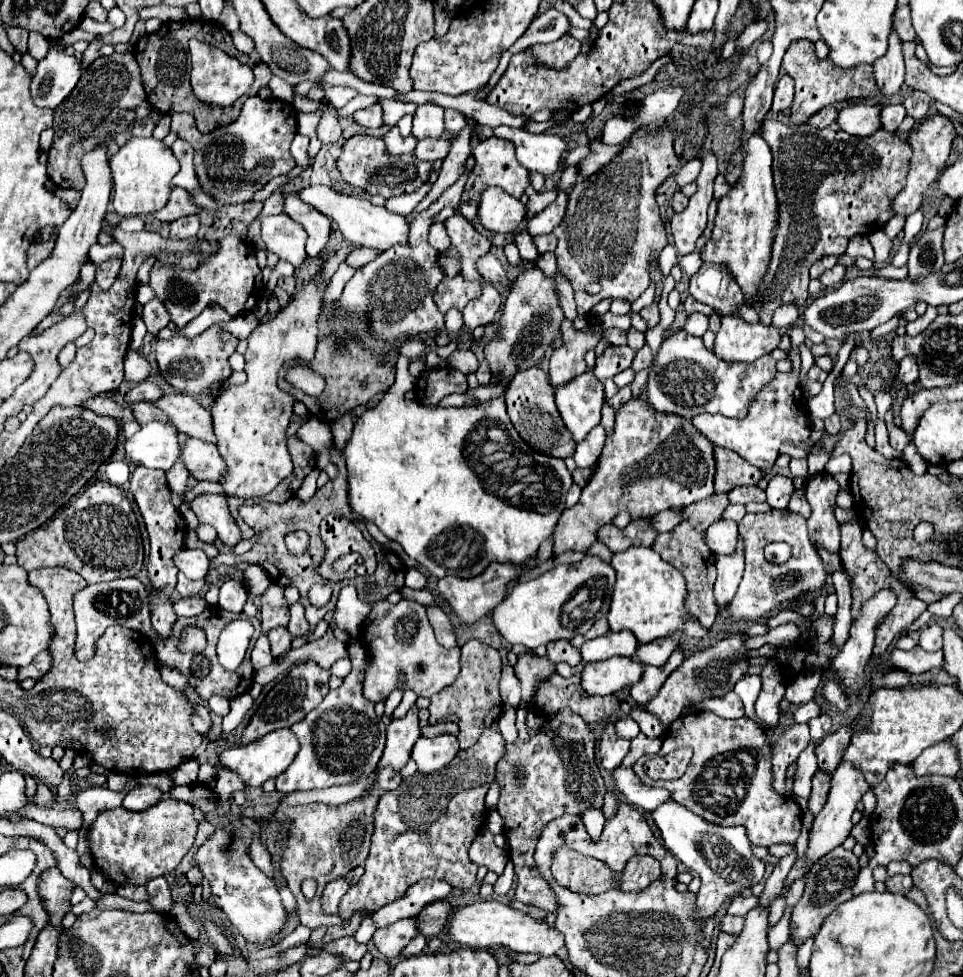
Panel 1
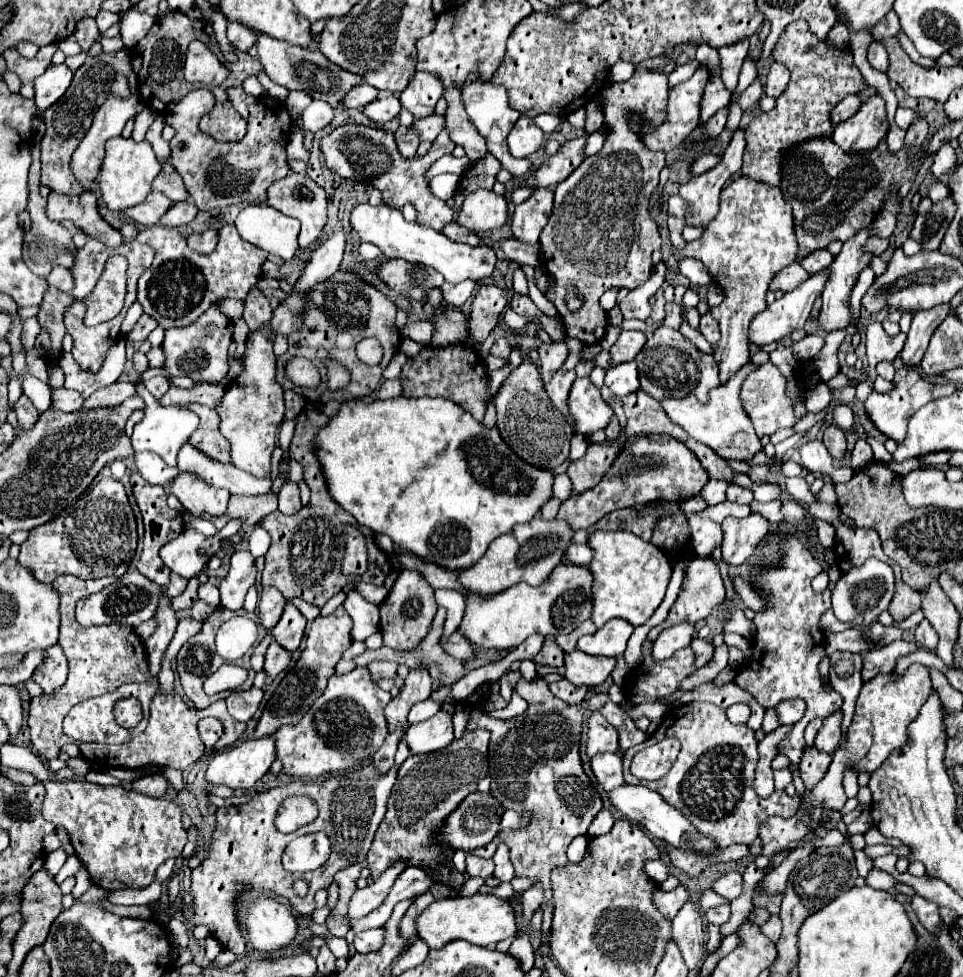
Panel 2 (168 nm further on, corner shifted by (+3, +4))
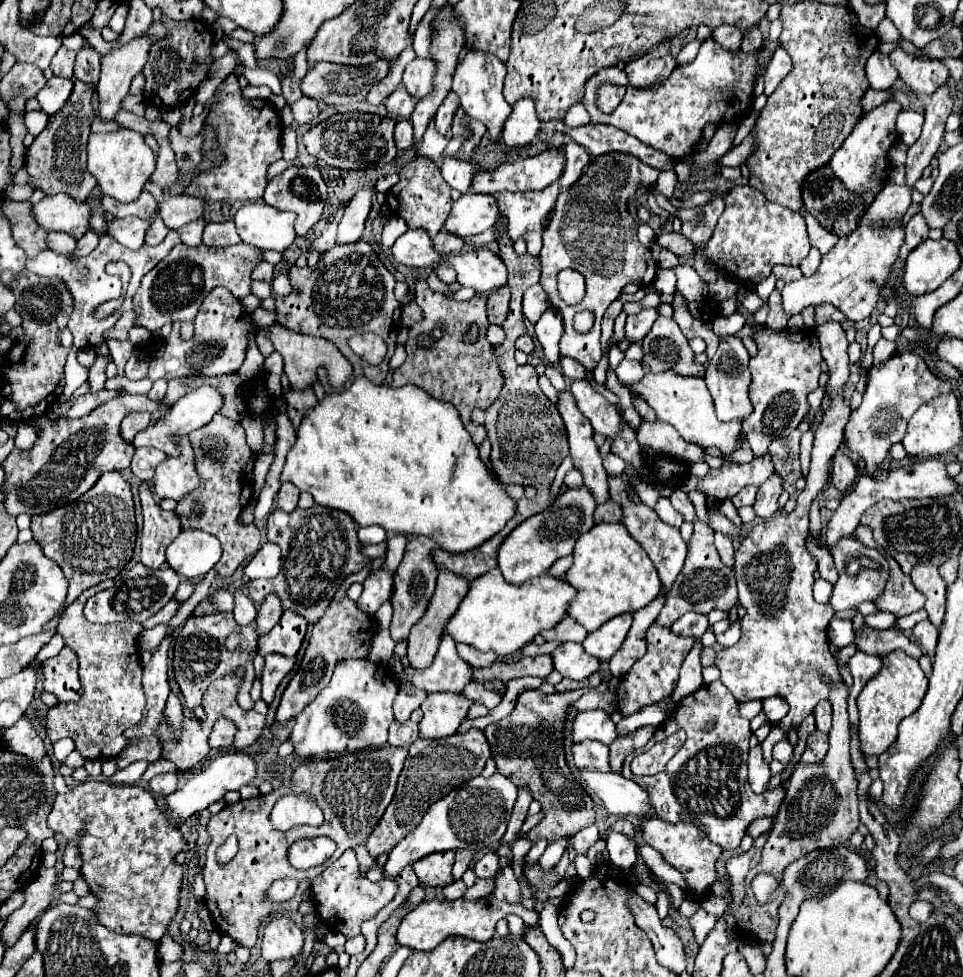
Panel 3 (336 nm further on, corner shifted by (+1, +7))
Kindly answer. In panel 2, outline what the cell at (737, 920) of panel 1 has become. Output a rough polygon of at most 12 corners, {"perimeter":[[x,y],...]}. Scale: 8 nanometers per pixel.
{"perimeter":[[730,904],[706,910],[710,924],[722,926],[730,916]]}

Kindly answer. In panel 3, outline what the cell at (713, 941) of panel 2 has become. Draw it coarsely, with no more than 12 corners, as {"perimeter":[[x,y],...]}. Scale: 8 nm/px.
{"perimeter":[[699,908],[690,918],[698,945],[702,945],[717,922]]}

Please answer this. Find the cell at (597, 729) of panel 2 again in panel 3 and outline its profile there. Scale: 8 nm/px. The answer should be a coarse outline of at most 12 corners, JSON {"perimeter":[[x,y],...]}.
{"perimeter":[[604,711],[578,713],[572,741],[594,739],[610,745],[616,725]]}

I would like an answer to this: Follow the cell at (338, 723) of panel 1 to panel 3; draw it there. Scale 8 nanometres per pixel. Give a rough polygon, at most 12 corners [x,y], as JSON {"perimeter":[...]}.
{"perimeter":[[340,661],[294,719],[300,757],[384,747],[398,685]]}

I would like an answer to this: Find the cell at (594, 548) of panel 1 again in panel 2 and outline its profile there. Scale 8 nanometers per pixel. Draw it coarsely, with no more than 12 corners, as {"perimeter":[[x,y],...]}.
{"perimeter":[[570,544],[566,556],[572,564],[592,562],[588,544]]}

